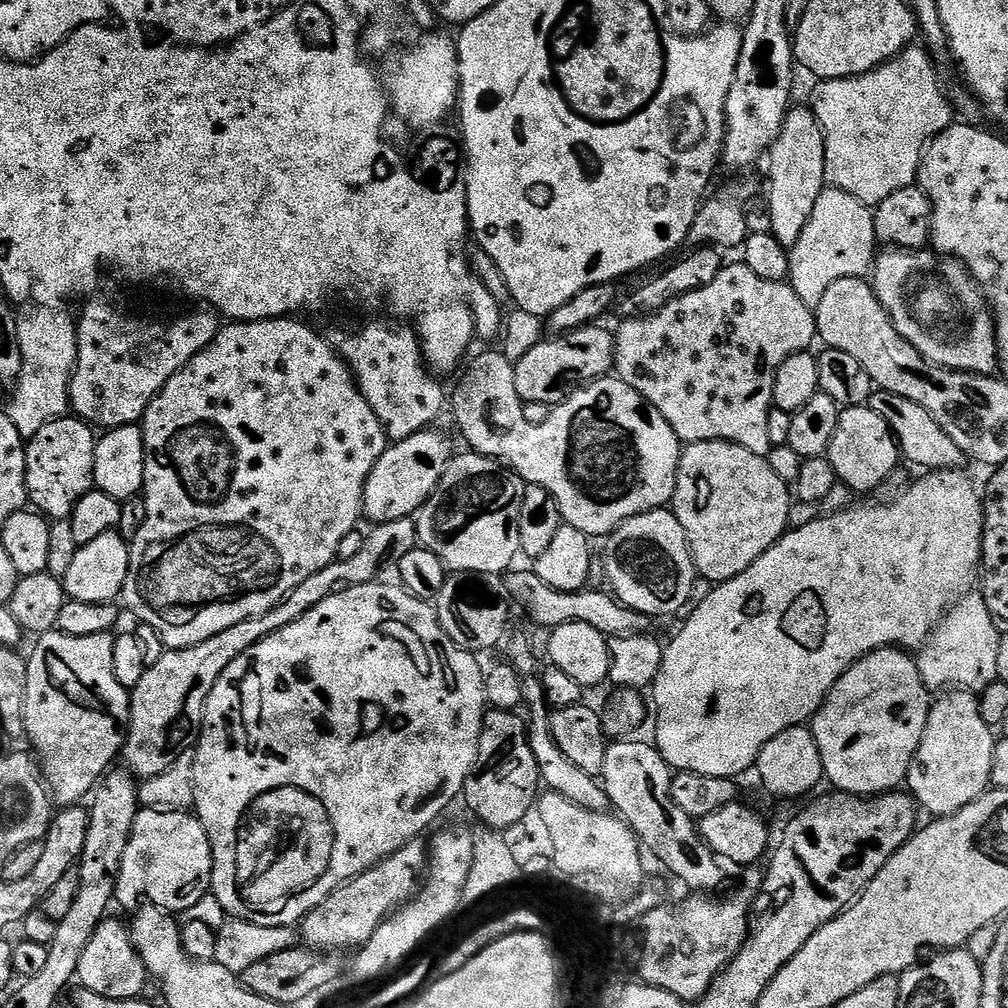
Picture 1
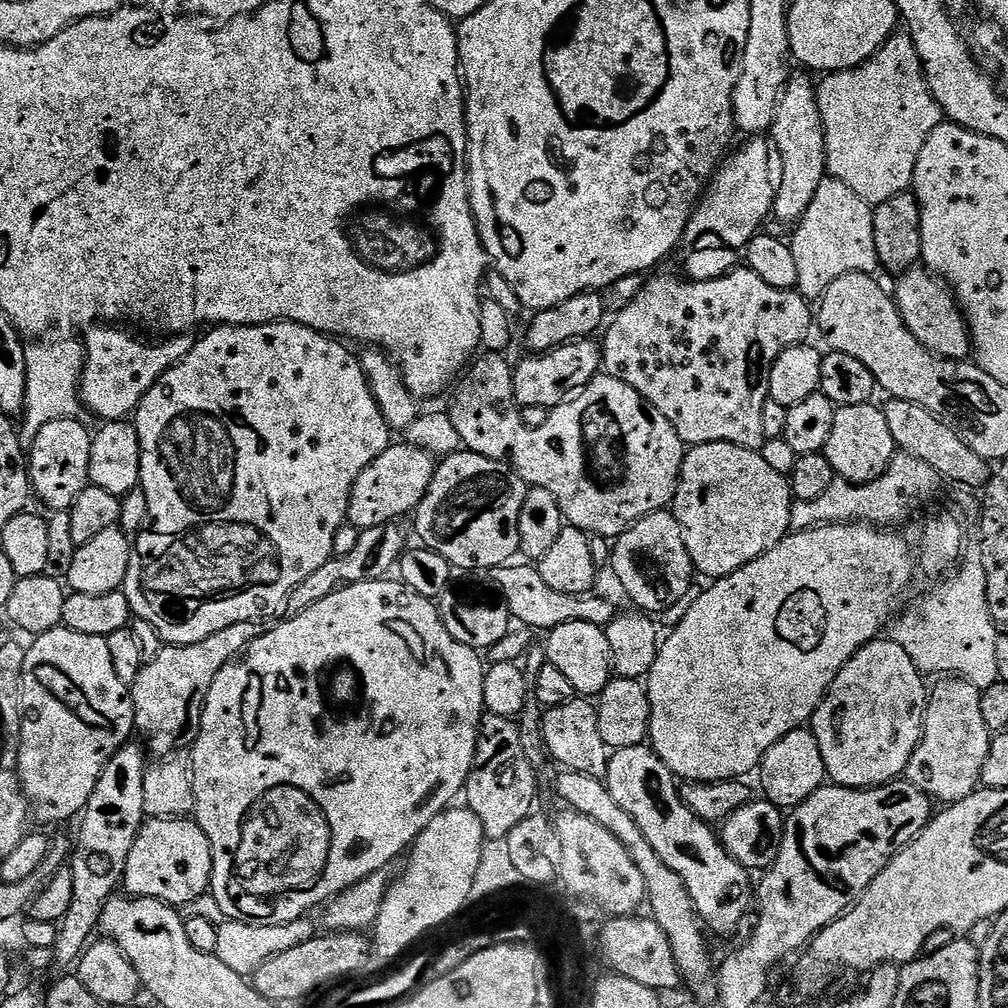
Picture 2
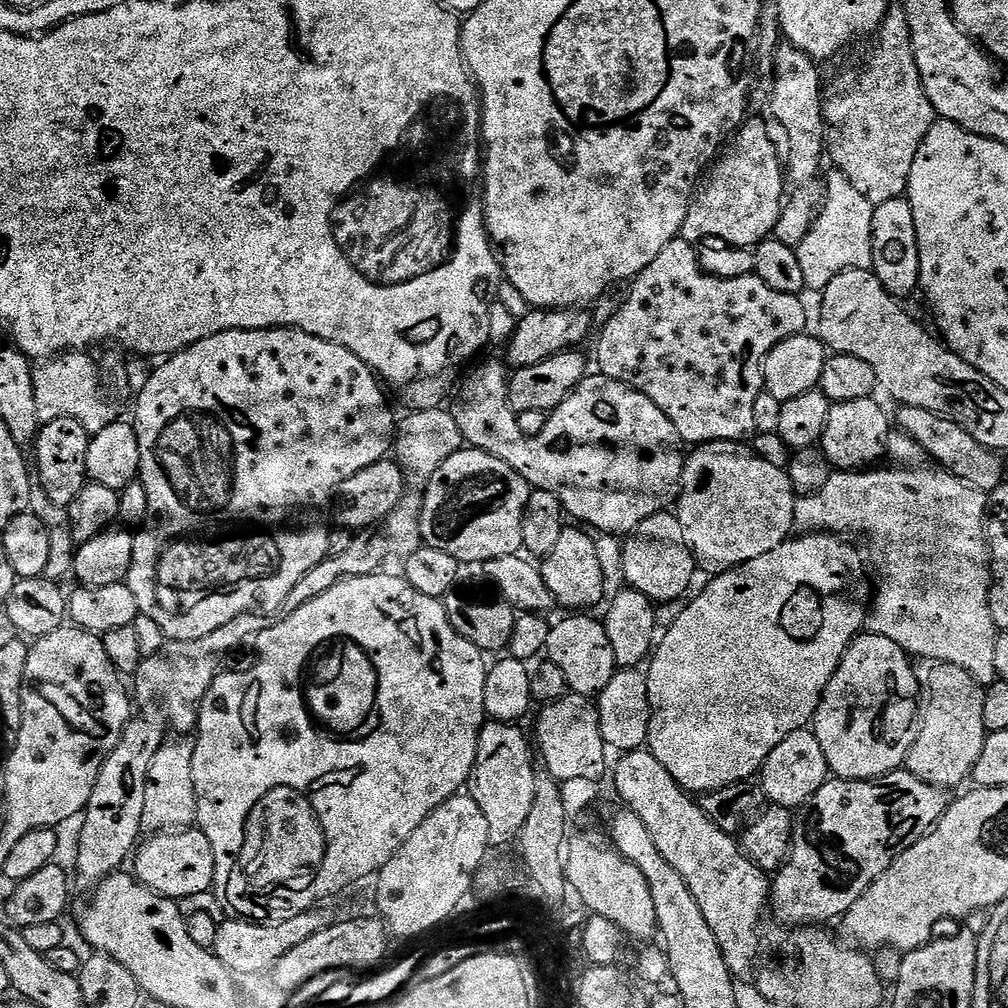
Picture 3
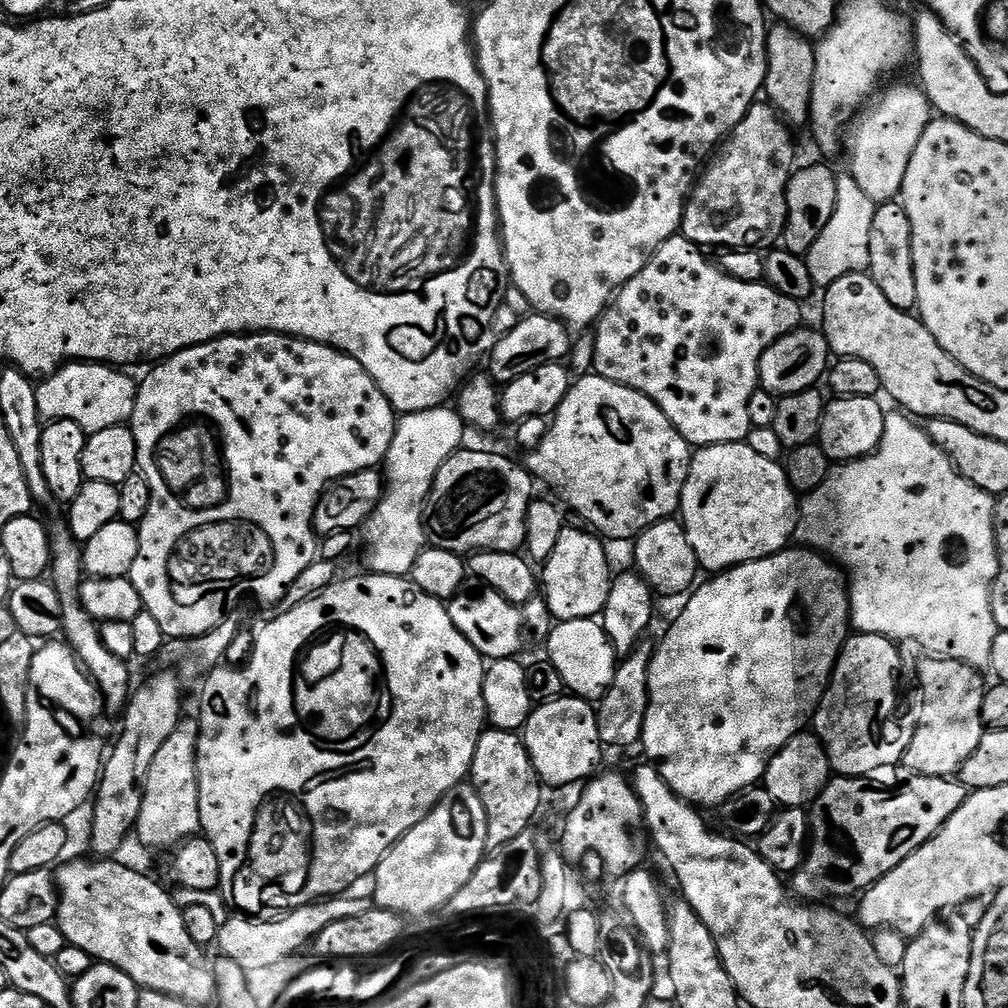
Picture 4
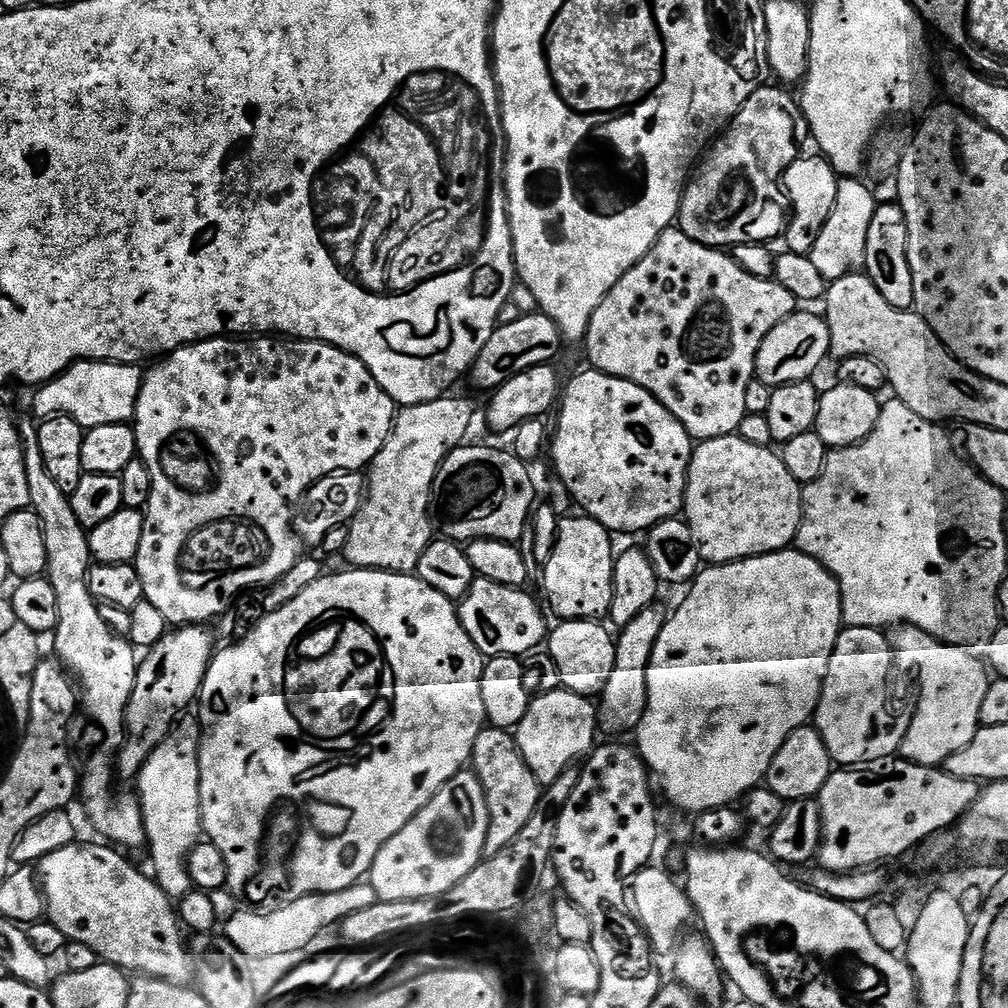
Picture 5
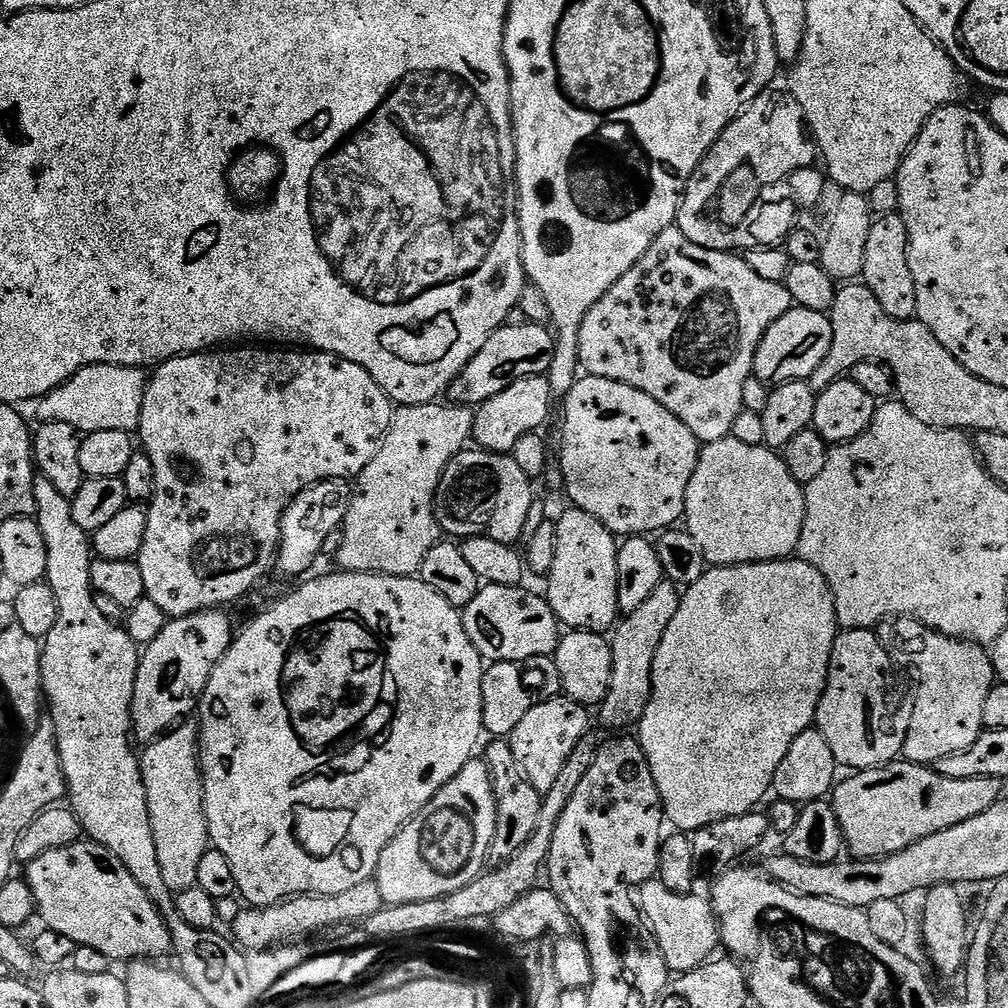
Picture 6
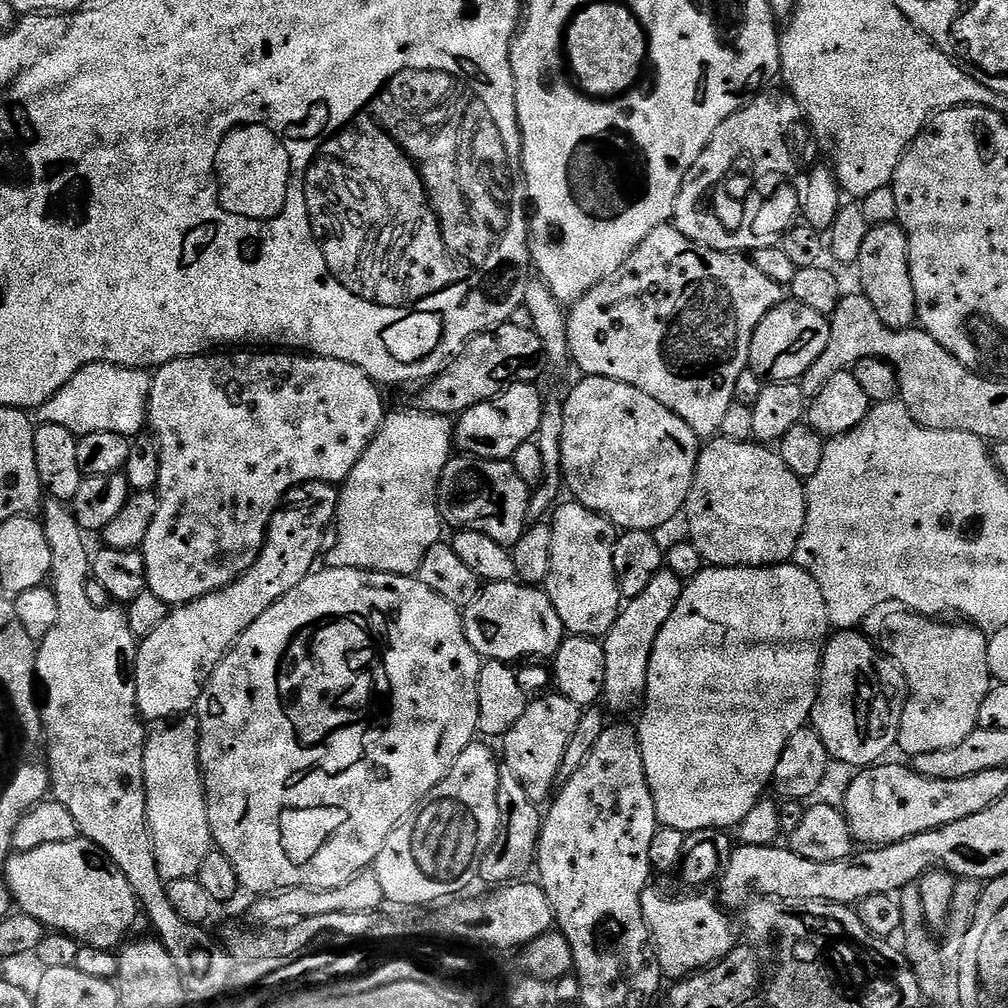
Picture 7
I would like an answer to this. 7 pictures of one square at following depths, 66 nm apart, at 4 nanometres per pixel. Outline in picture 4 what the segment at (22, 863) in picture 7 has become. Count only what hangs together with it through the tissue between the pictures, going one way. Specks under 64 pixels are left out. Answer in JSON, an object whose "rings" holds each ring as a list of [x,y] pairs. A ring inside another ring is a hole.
{"rings":[[[91,858],[92,860],[72,860],[69,864],[61,863],[58,871],[55,873],[56,891],[60,893],[60,904],[56,907],[55,923],[60,925],[62,934],[68,939],[69,945],[84,950],[86,954],[92,957],[93,961],[101,964],[109,964],[118,970],[122,970],[126,974],[130,974],[130,978],[134,978],[134,982],[141,989],[149,992],[161,992],[167,996],[173,996],[179,1000],[185,1000],[189,1006],[196,1004],[208,1004],[217,999],[217,988],[215,976],[213,974],[213,965],[210,960],[204,957],[205,949],[194,942],[194,938],[190,938],[190,934],[186,934],[186,922],[184,921],[184,913],[176,904],[173,893],[167,892],[162,885],[156,880],[151,880],[148,876],[143,876],[140,872],[135,872],[132,868],[127,868],[124,864],[119,864],[116,858]]]}

